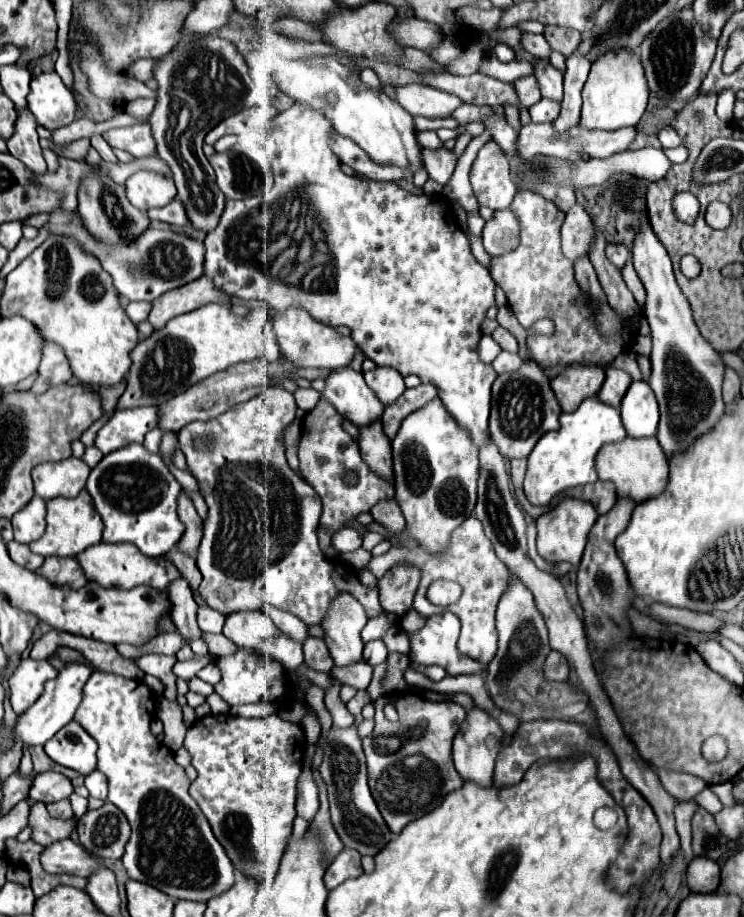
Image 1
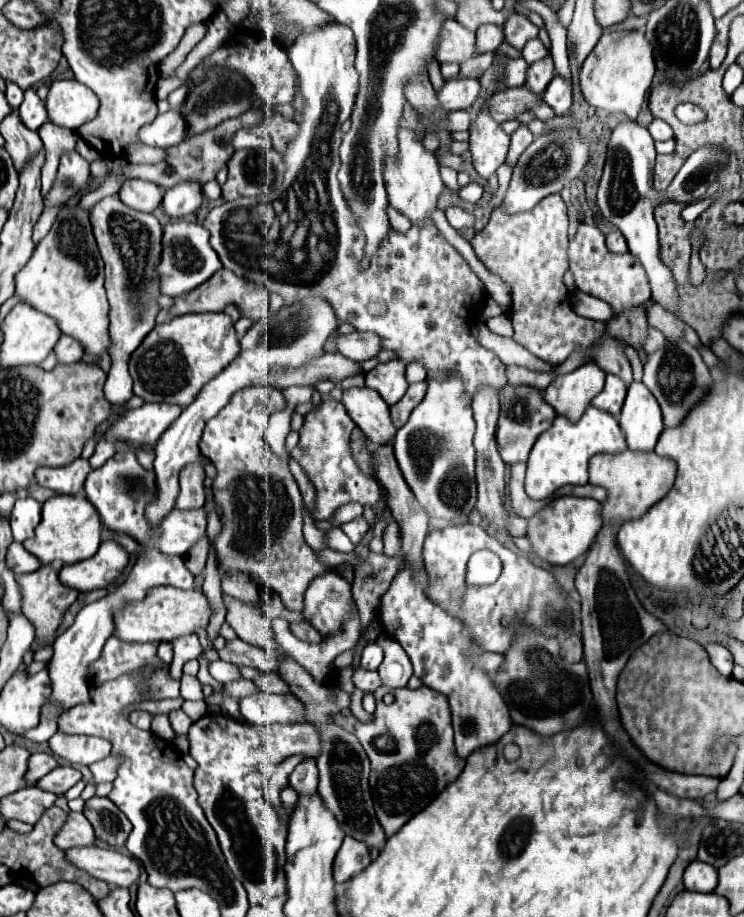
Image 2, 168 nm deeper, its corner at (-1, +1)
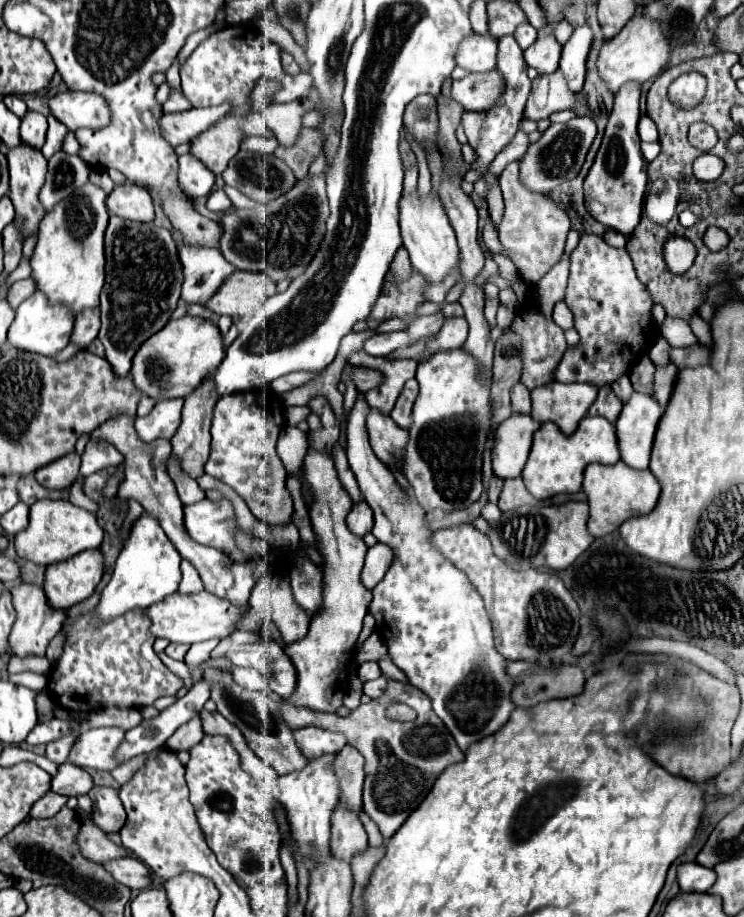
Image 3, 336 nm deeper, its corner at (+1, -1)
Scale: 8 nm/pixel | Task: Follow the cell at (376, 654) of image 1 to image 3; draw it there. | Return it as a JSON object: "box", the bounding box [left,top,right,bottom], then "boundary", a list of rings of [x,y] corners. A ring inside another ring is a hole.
{"box":[358,663,382,681],"boundary":[[[362,663],[360,665],[360,669],[358,669],[358,677],[360,677],[360,681],[370,681],[370,679],[378,679],[382,675],[382,671],[380,671],[380,667],[378,667],[378,663]]]}

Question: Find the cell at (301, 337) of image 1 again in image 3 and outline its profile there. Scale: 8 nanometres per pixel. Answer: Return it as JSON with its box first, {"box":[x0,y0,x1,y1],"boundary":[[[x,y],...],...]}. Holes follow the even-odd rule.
{"box":[364,331,408,357],"boundary":[[[396,331],[396,333],[376,333],[364,343],[364,351],[374,357],[386,357],[398,347],[406,347],[408,343],[408,333],[406,331]]]}

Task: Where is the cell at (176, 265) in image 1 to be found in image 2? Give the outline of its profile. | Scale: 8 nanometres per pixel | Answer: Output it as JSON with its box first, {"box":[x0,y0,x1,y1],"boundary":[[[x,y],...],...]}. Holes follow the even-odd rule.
{"box":[158,221,222,297],"boundary":[[[178,221],[168,223],[164,227],[162,237],[162,261],[158,267],[158,273],[162,275],[160,289],[164,295],[178,297],[184,293],[190,293],[198,285],[202,285],[206,279],[210,279],[218,269],[222,269],[222,263],[218,257],[214,257],[214,249],[208,243],[208,231],[202,225]]]}

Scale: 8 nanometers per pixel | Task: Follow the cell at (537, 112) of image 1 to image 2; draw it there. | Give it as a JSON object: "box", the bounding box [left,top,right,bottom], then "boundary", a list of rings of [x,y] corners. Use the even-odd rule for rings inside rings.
{"box":[542,75,572,115],"boundary":[[[556,75],[556,77],[550,81],[548,89],[544,91],[542,99],[544,99],[544,103],[550,105],[558,115],[564,115],[564,113],[570,109],[570,105],[572,105],[572,87],[570,87],[570,81],[564,79],[562,75]]]}

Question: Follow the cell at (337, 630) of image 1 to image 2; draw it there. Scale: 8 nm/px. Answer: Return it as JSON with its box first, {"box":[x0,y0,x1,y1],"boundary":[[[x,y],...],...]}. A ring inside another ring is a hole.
{"box":[302,571,352,635],"boundary":[[[334,571],[310,581],[304,593],[302,615],[322,635],[332,635],[352,611],[352,587]]]}

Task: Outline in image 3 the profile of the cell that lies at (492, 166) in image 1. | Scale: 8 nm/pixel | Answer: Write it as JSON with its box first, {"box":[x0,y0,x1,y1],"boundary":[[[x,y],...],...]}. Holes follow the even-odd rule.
{"box":[474,37,530,173],"boundary":[[[502,37],[498,41],[496,71],[502,75],[504,87],[502,87],[500,97],[494,101],[494,105],[484,111],[484,125],[480,129],[480,143],[474,149],[476,151],[476,163],[474,165],[480,173],[484,173],[486,167],[494,161],[494,157],[514,139],[514,135],[518,131],[518,123],[522,121],[520,109],[524,109],[524,97],[528,97],[528,89],[530,89],[530,79],[526,77],[526,63],[524,63],[522,51],[520,51],[514,37]]]}

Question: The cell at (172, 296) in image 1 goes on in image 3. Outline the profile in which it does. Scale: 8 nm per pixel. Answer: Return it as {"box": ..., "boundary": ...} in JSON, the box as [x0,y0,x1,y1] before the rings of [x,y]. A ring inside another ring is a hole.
{"box":[204,271,276,319],"boundary":[[[236,271],[232,273],[222,287],[204,303],[206,309],[210,309],[216,315],[230,315],[246,319],[268,297],[276,293],[276,283],[268,281],[264,273],[248,273],[248,271]]]}

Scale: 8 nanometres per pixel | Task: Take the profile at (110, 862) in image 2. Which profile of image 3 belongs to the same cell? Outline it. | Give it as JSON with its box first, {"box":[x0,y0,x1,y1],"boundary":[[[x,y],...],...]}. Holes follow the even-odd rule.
{"box":[100,857,152,889],"boundary":[[[120,857],[106,863],[100,863],[118,883],[130,889],[144,889],[152,883],[148,867],[136,857]]]}

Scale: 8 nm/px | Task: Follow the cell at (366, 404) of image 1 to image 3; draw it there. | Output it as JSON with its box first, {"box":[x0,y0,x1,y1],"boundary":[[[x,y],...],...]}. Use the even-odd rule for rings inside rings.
{"box":[366,409,408,465],"boundary":[[[370,409],[366,417],[366,429],[376,457],[386,461],[386,465],[394,463],[408,441],[408,431],[400,429],[388,415],[382,415],[378,409]]]}

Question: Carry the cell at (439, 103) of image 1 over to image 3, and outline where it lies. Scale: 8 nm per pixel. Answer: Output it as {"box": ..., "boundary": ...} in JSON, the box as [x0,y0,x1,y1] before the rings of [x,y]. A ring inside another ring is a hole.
{"box":[452,71,500,111],"boundary":[[[496,71],[470,73],[460,81],[452,81],[452,99],[464,107],[464,111],[484,111],[492,105],[492,97],[500,93],[500,77]]]}

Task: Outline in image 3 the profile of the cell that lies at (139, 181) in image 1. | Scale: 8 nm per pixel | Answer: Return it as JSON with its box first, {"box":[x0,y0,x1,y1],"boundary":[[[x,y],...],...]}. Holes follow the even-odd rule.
{"box":[106,185,154,221],"boundary":[[[120,185],[106,199],[108,209],[130,221],[152,221],[154,219],[154,203],[150,193],[140,185]]]}

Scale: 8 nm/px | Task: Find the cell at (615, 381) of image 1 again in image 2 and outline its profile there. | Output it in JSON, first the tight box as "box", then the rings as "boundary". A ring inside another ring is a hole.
{"box":[592,375,626,417],"boundary":[[[608,375],[602,393],[592,399],[592,405],[614,415],[614,417],[618,417],[620,409],[624,405],[624,397],[626,397],[626,385],[618,377]]]}

